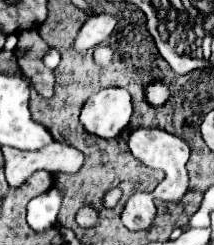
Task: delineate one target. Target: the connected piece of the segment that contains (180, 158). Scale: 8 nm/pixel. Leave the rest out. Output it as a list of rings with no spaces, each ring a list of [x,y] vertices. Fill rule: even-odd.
[[[135,129],[129,135],[129,149],[131,149],[131,153],[135,157],[143,157],[145,165],[153,165],[153,169],[165,171],[165,179],[152,192],[154,198],[159,198],[166,202],[176,202],[186,194],[189,176],[185,165],[189,161],[189,151],[191,149],[181,137],[177,137],[173,133],[167,133],[163,129]]]

